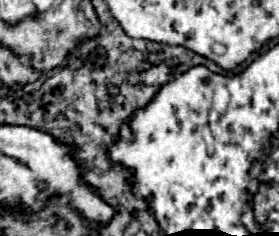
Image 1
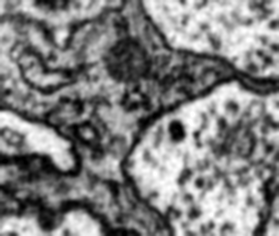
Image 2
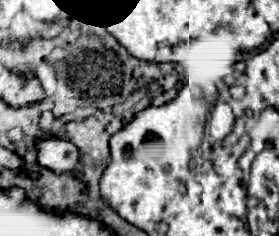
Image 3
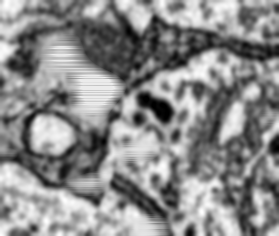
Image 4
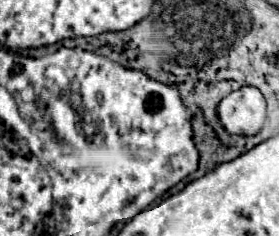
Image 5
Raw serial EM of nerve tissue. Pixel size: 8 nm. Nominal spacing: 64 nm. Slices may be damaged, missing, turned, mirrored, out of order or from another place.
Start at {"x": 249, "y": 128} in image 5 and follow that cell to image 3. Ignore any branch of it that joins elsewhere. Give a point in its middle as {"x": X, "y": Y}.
{"x": 56, "y": 155}

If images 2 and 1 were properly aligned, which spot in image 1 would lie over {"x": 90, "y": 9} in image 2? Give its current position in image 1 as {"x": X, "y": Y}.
{"x": 49, "y": 5}

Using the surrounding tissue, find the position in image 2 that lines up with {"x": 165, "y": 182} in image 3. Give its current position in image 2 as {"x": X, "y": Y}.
{"x": 182, "y": 168}

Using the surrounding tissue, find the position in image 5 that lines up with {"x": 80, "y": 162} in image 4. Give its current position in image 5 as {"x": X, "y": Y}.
{"x": 207, "y": 144}

